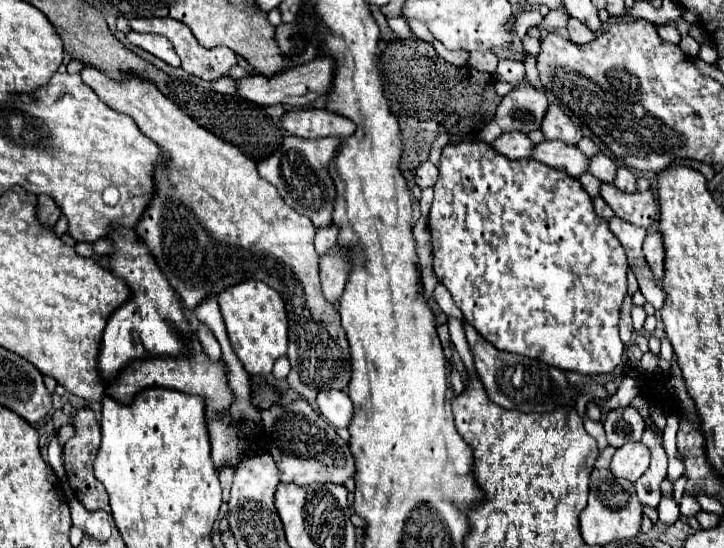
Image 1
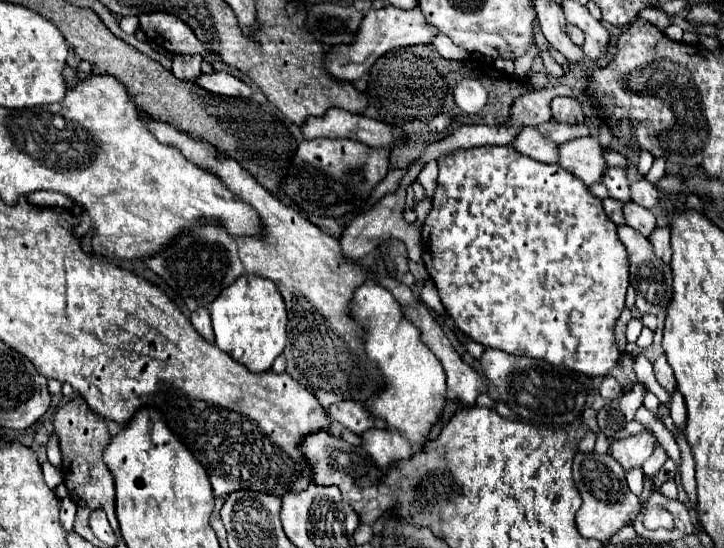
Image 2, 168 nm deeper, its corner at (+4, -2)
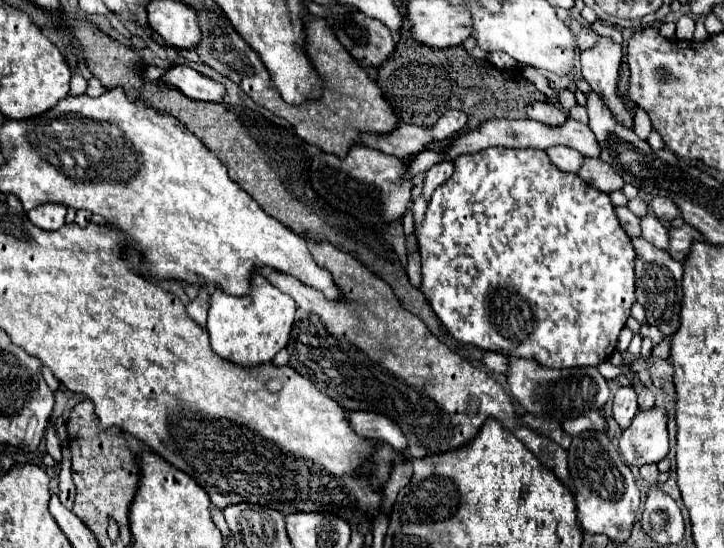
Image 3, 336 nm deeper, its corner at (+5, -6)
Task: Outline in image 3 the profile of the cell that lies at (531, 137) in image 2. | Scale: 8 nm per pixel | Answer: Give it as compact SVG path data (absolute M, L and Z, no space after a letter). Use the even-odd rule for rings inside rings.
M549 147L547 155L549 155L549 161L553 165L557 165L561 171L575 173L583 163L583 155L569 147Z

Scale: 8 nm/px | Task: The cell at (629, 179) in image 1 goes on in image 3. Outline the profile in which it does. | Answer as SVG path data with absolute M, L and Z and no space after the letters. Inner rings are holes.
M653 197L651 199L651 209L653 209L653 213L659 217L659 219L675 219L677 215L681 215L679 213L679 209L677 209L677 205L673 203L673 201L669 201L667 197Z

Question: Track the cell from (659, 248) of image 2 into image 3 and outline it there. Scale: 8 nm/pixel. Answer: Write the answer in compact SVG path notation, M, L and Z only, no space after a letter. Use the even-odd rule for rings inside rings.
M687 223L683 227L679 227L679 229L677 227L669 227L669 249L667 249L667 253L675 261L681 261L683 263L685 255L689 253L689 247L691 247L691 241L693 239L703 241L705 237L699 231L695 231L693 227L689 227Z

